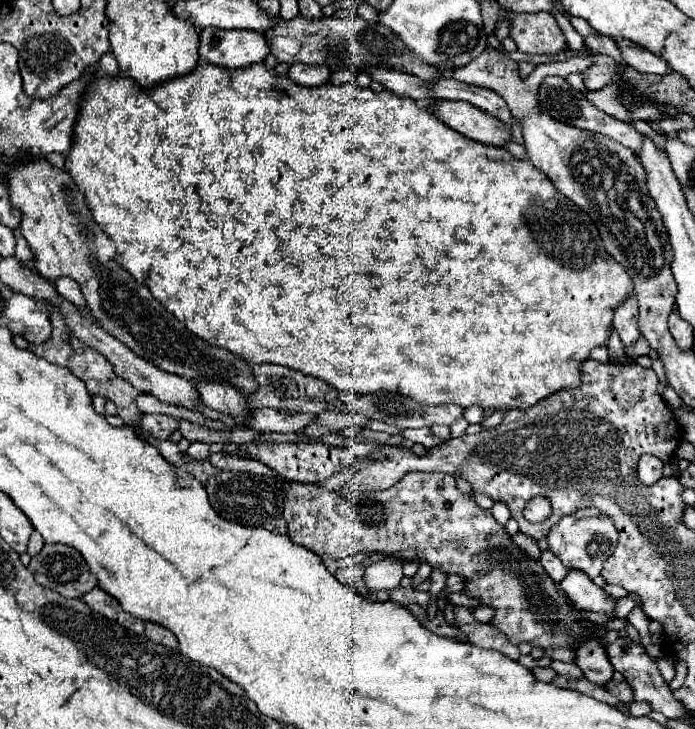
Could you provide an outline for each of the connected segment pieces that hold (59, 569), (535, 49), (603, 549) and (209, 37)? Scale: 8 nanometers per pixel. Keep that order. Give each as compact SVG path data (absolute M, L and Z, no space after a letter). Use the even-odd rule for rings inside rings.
M58 543L56 545L44 545L42 551L32 557L28 571L34 575L34 579L40 585L50 587L64 597L82 597L84 593L88 593L88 589L96 587L96 577L90 575L84 557L68 545L58 545Z
M502 9L500 17L510 19L510 37L522 53L558 53L566 47L566 39L552 13L510 13Z
M578 509L570 515L564 515L548 533L548 549L564 563L566 569L586 571L590 577L600 575L606 557L612 555L616 547L616 527L614 523L602 515L598 509Z
M208 27L200 31L198 53L202 61L232 71L260 63L268 55L268 45L260 31Z

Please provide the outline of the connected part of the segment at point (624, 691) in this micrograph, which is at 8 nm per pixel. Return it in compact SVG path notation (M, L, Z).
M608 681L606 689L608 689L614 697L618 697L622 703L630 703L630 701L632 701L632 691L630 691L630 685L628 685L626 681L622 681L622 683Z

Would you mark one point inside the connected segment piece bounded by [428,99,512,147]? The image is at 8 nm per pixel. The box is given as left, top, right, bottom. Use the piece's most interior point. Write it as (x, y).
(461, 116)

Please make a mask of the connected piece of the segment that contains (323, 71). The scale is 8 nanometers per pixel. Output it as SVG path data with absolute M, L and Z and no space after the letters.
M292 65L288 71L288 77L302 85L302 87L316 87L316 85L324 85L330 77L328 67L322 65Z

